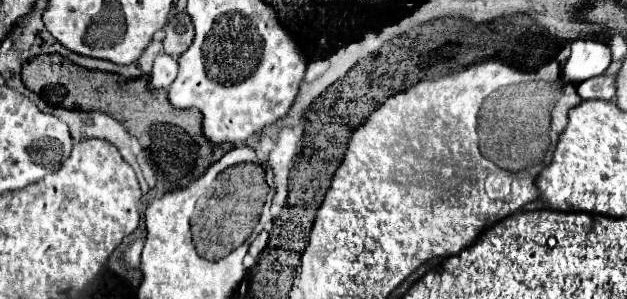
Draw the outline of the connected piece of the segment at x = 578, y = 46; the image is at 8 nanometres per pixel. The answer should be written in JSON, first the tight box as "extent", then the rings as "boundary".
{"extent":[562,40,610,84],"boundary":[[[574,40],[572,56],[568,58],[562,74],[564,80],[580,84],[588,78],[604,74],[608,66],[610,66],[610,48],[606,44],[594,40]]]}

